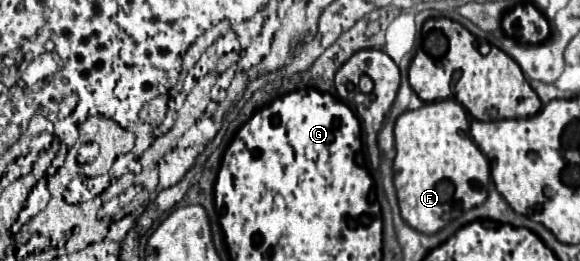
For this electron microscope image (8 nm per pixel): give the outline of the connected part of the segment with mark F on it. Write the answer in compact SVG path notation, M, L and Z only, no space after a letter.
M452 99L426 103L416 111L406 111L394 127L396 159L394 185L400 213L410 227L420 233L436 233L462 213L482 205L488 197L490 161L472 141L470 117Z

